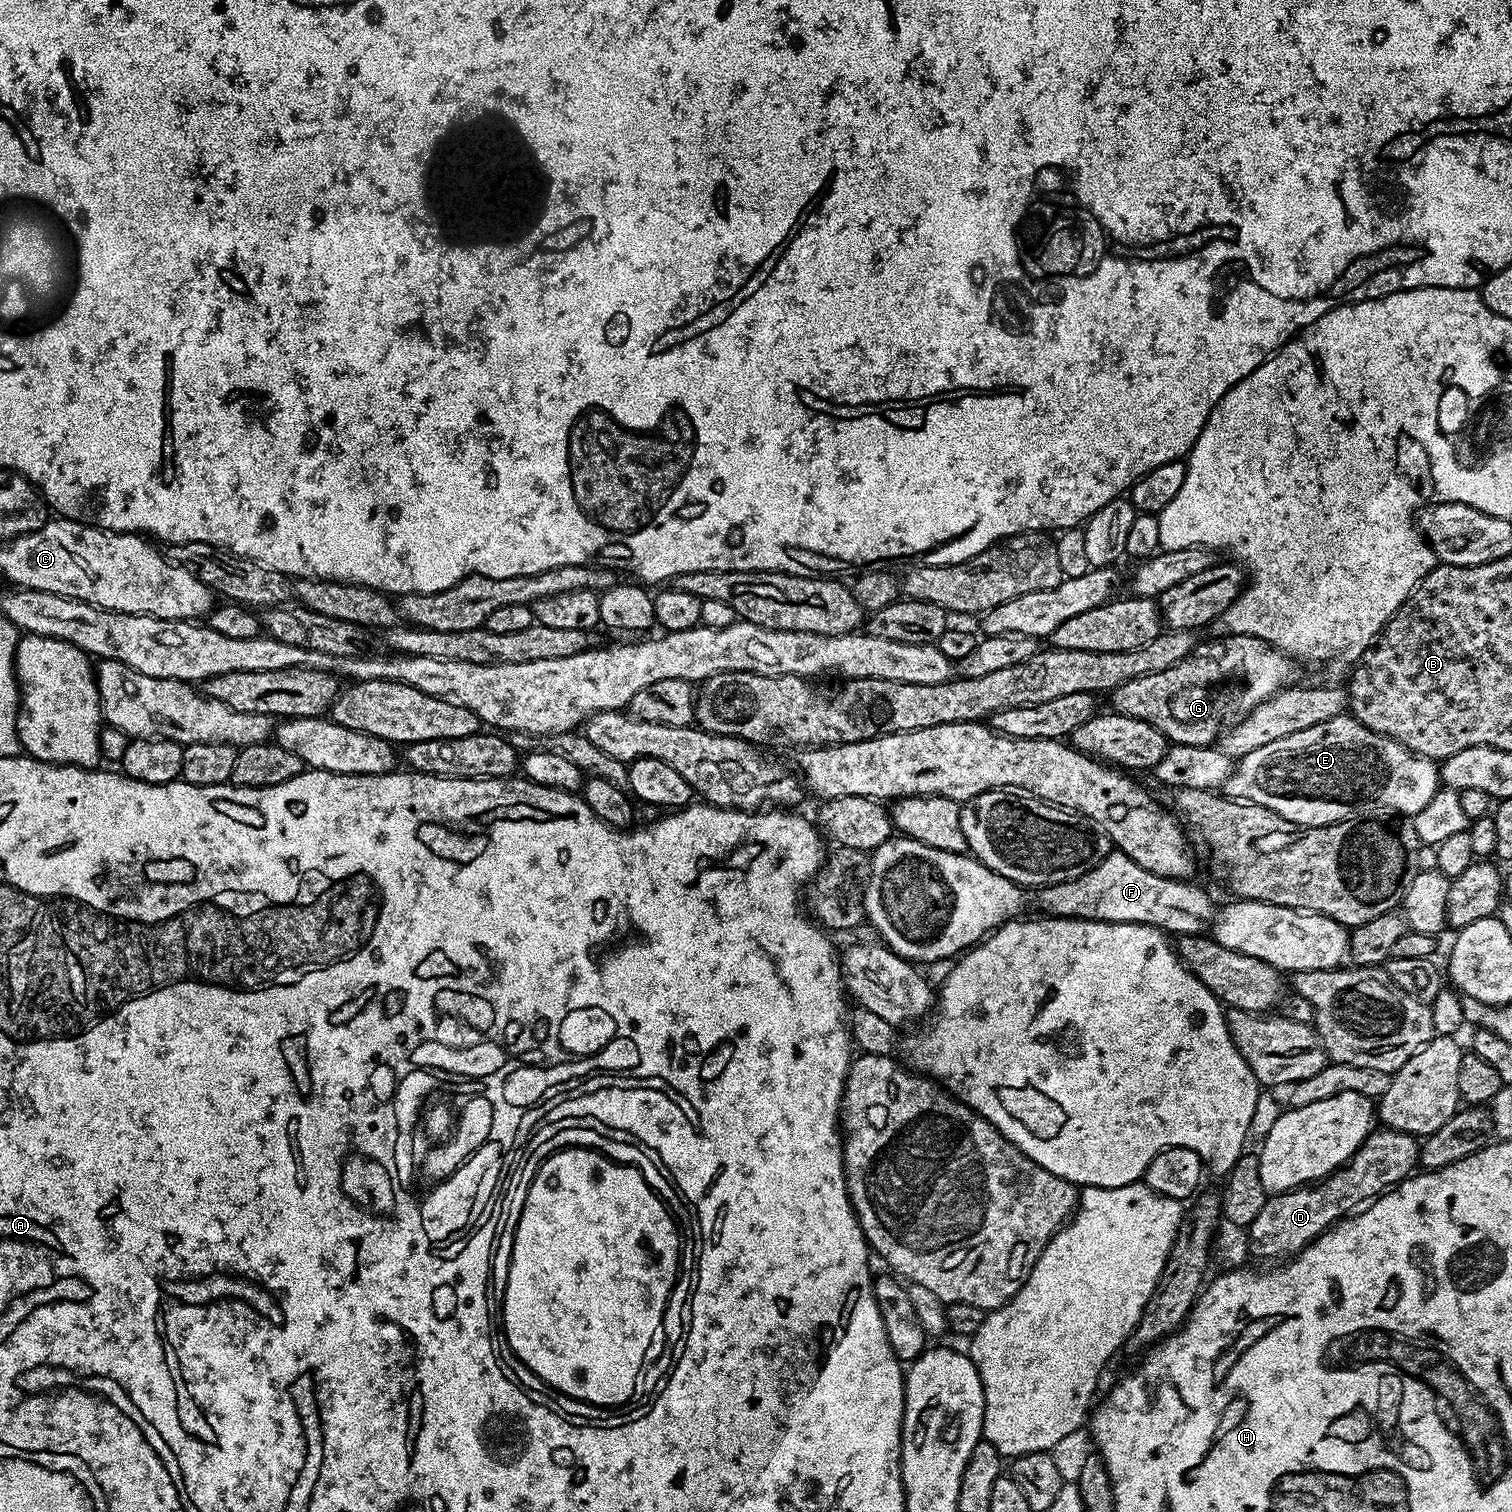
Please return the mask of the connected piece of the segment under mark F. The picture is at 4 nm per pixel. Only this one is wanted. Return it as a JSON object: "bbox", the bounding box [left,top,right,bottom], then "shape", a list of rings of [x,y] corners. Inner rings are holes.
{"bbox":[1036,850,1214,936],"shape":[[[1113,850],[1086,874],[1073,880],[1046,884],[1039,889],[1036,904],[1052,918],[1097,920],[1111,924],[1145,924],[1165,934],[1195,936],[1205,931],[1214,915],[1208,892],[1191,879],[1171,880],[1154,874],[1125,852]]]}

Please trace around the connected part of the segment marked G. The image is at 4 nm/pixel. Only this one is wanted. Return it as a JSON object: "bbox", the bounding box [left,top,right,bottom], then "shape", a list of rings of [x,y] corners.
{"bbox":[1110,634,1297,745],"shape":[[[1231,634],[1223,638],[1224,644],[1201,656],[1193,654],[1168,670],[1158,670],[1158,674],[1122,682],[1122,686],[1110,693],[1111,711],[1150,722],[1172,744],[1215,745],[1225,728],[1250,714],[1254,706],[1289,687],[1295,681],[1292,679],[1297,667],[1293,657],[1262,638]]]}

